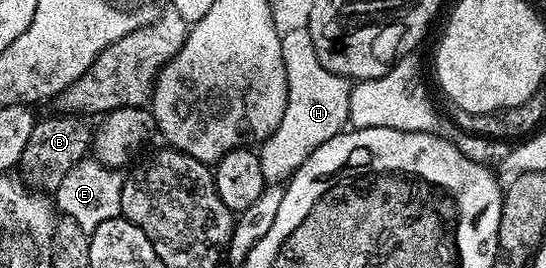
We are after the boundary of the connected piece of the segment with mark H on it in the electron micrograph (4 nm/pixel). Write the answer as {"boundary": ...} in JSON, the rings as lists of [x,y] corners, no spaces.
{"boundary":[[[297,28],[280,40],[281,66],[286,69],[287,102],[278,128],[259,147],[259,163],[265,183],[282,184],[296,173],[314,148],[341,133],[349,123],[353,83],[332,74],[318,60],[308,28]]]}

